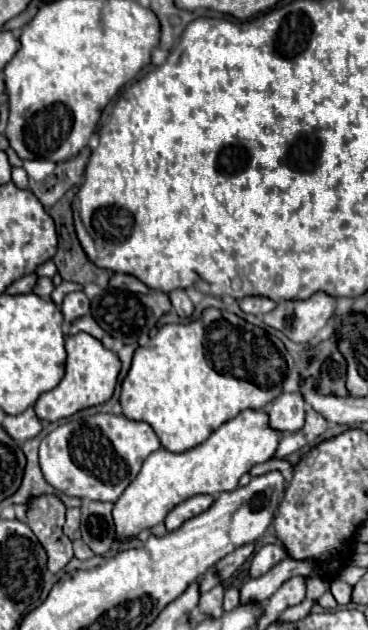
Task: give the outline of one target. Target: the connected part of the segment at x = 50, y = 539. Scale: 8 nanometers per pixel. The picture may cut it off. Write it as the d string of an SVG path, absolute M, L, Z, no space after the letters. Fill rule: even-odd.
M40 494L32 496L26 506L26 524L34 526L34 534L48 554L48 570L56 574L74 558L72 540L62 532L66 504L56 494Z

